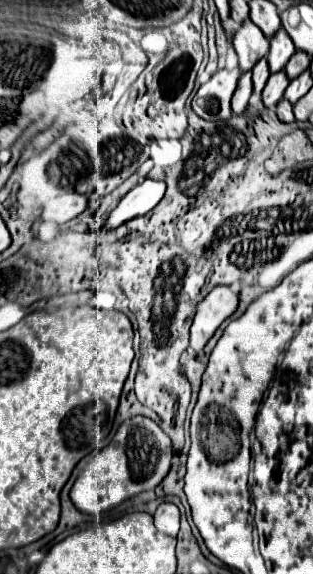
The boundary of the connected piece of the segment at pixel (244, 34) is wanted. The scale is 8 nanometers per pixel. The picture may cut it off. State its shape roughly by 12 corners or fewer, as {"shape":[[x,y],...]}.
{"shape":[[251,19],[233,37],[245,73],[269,53],[269,39]]}

